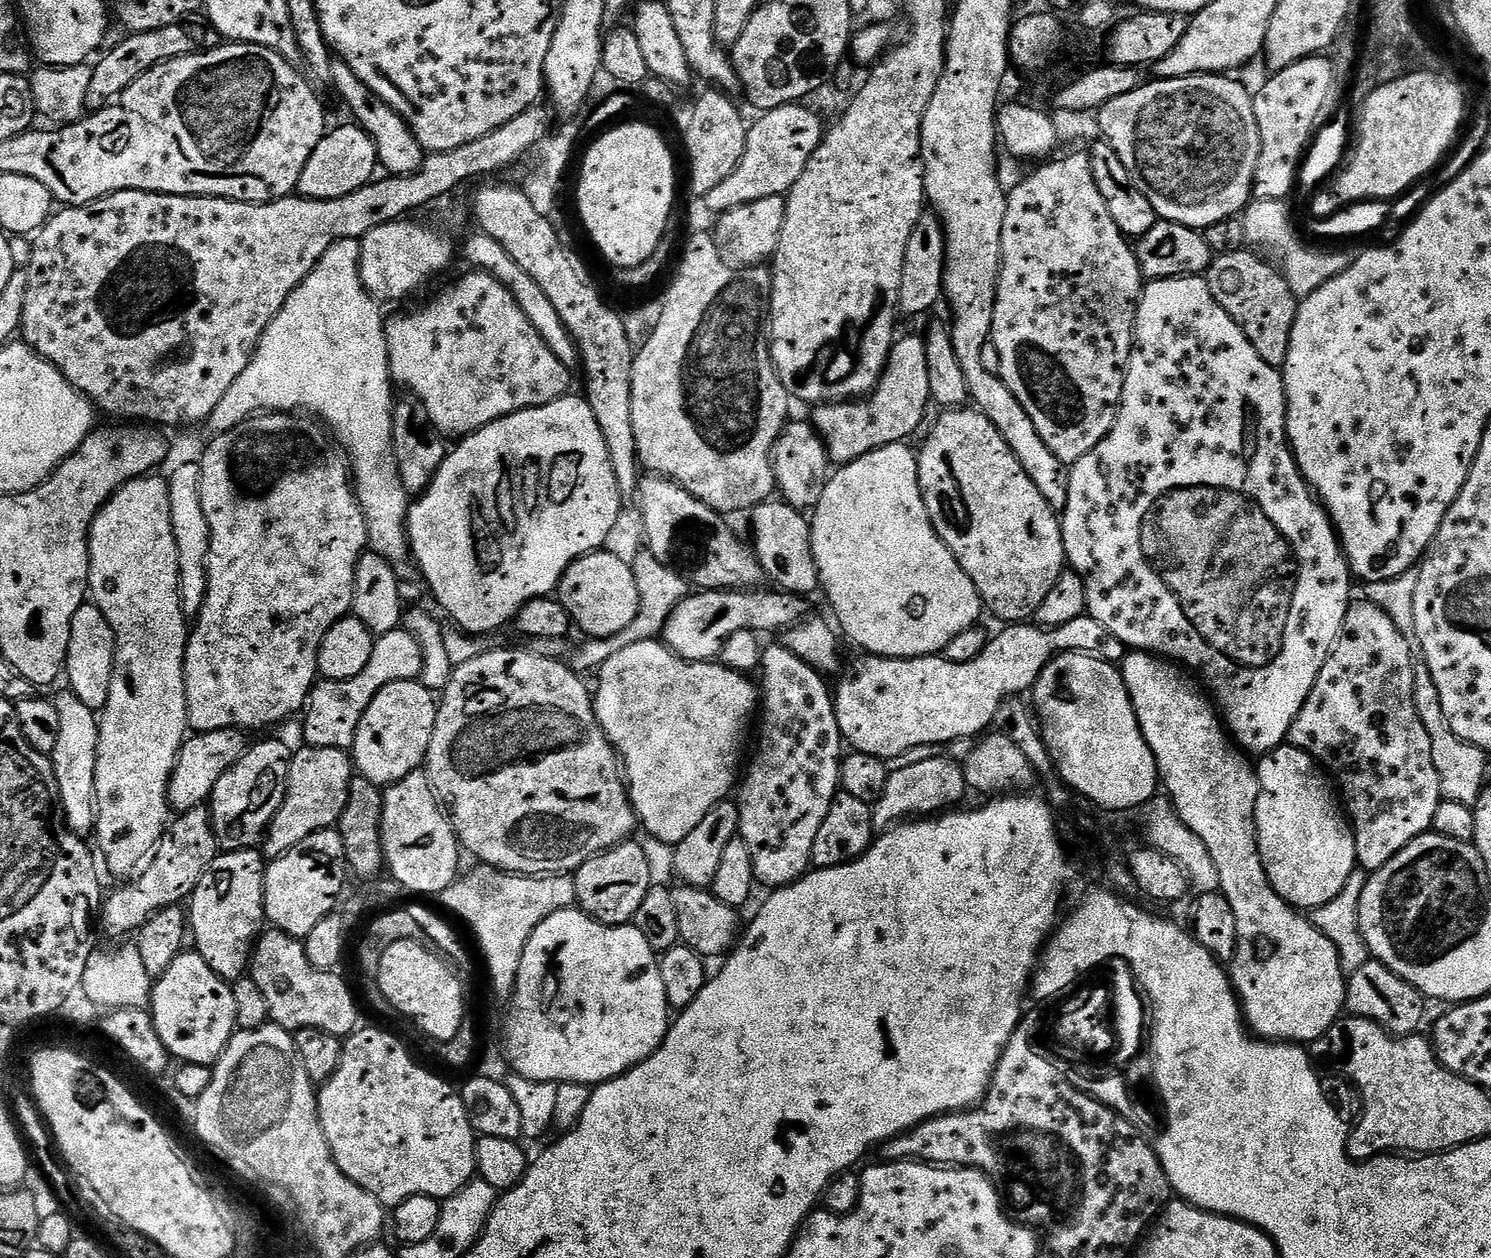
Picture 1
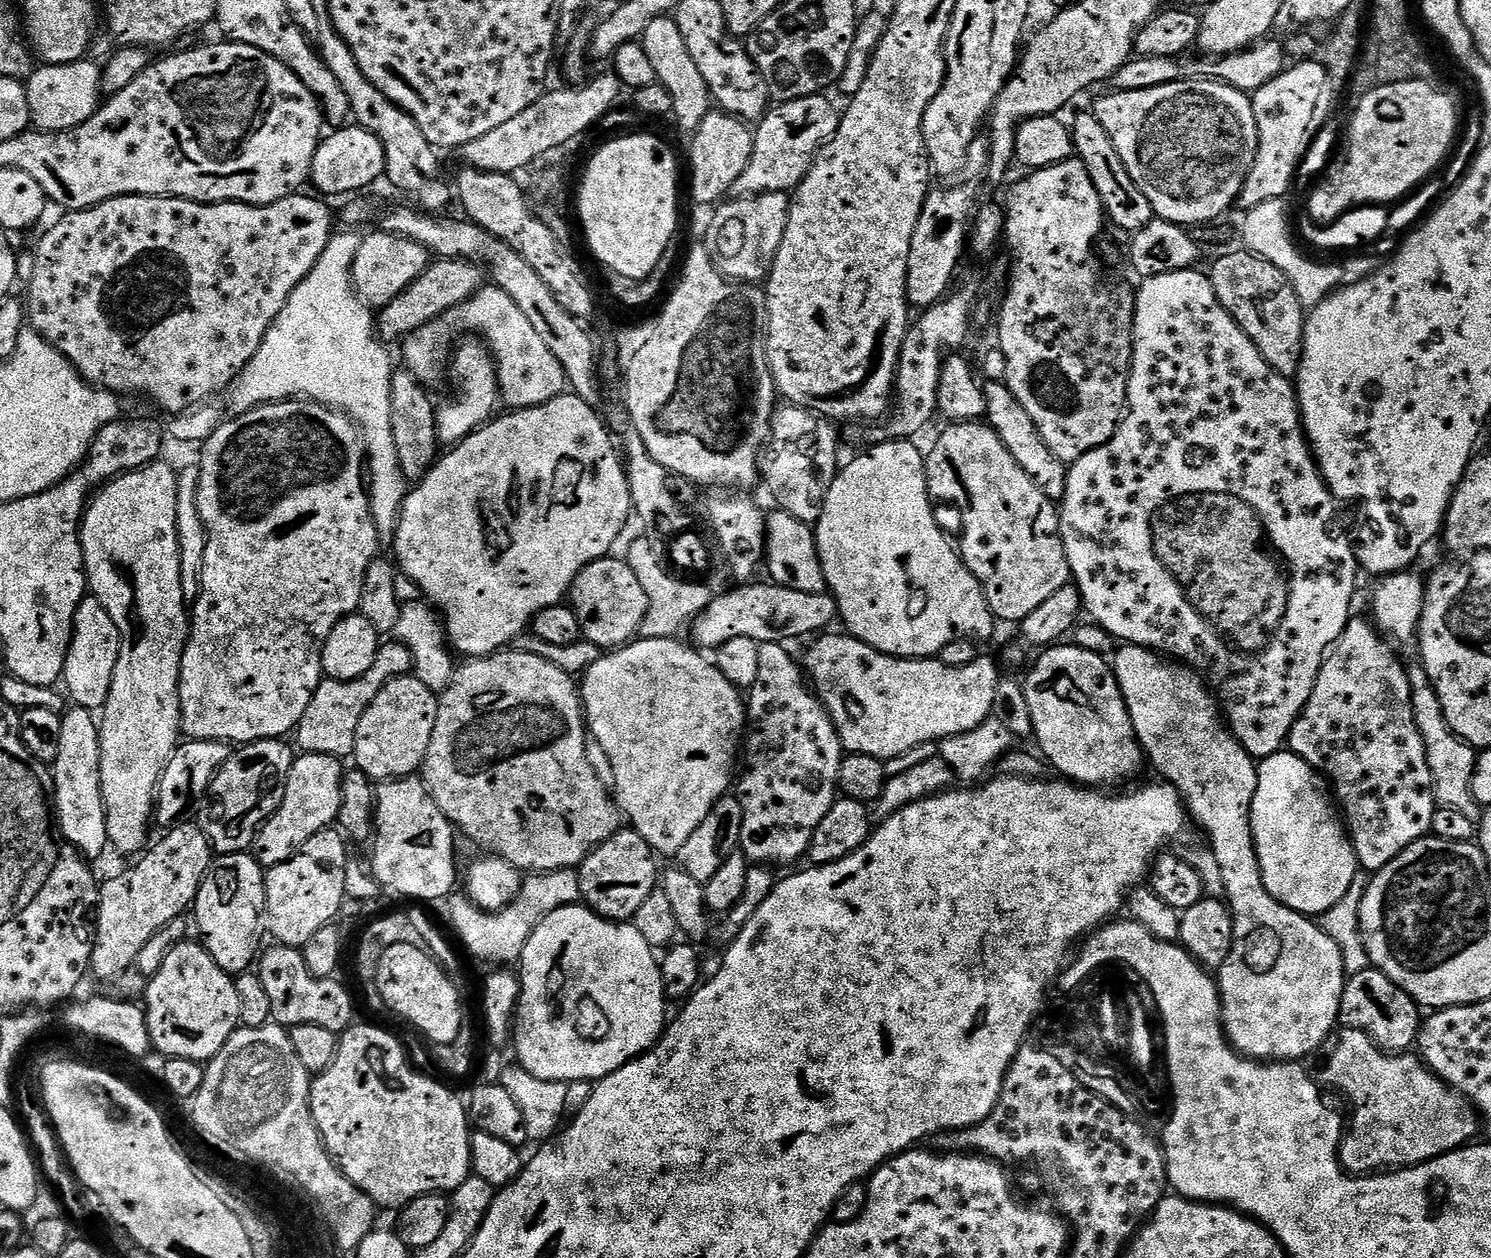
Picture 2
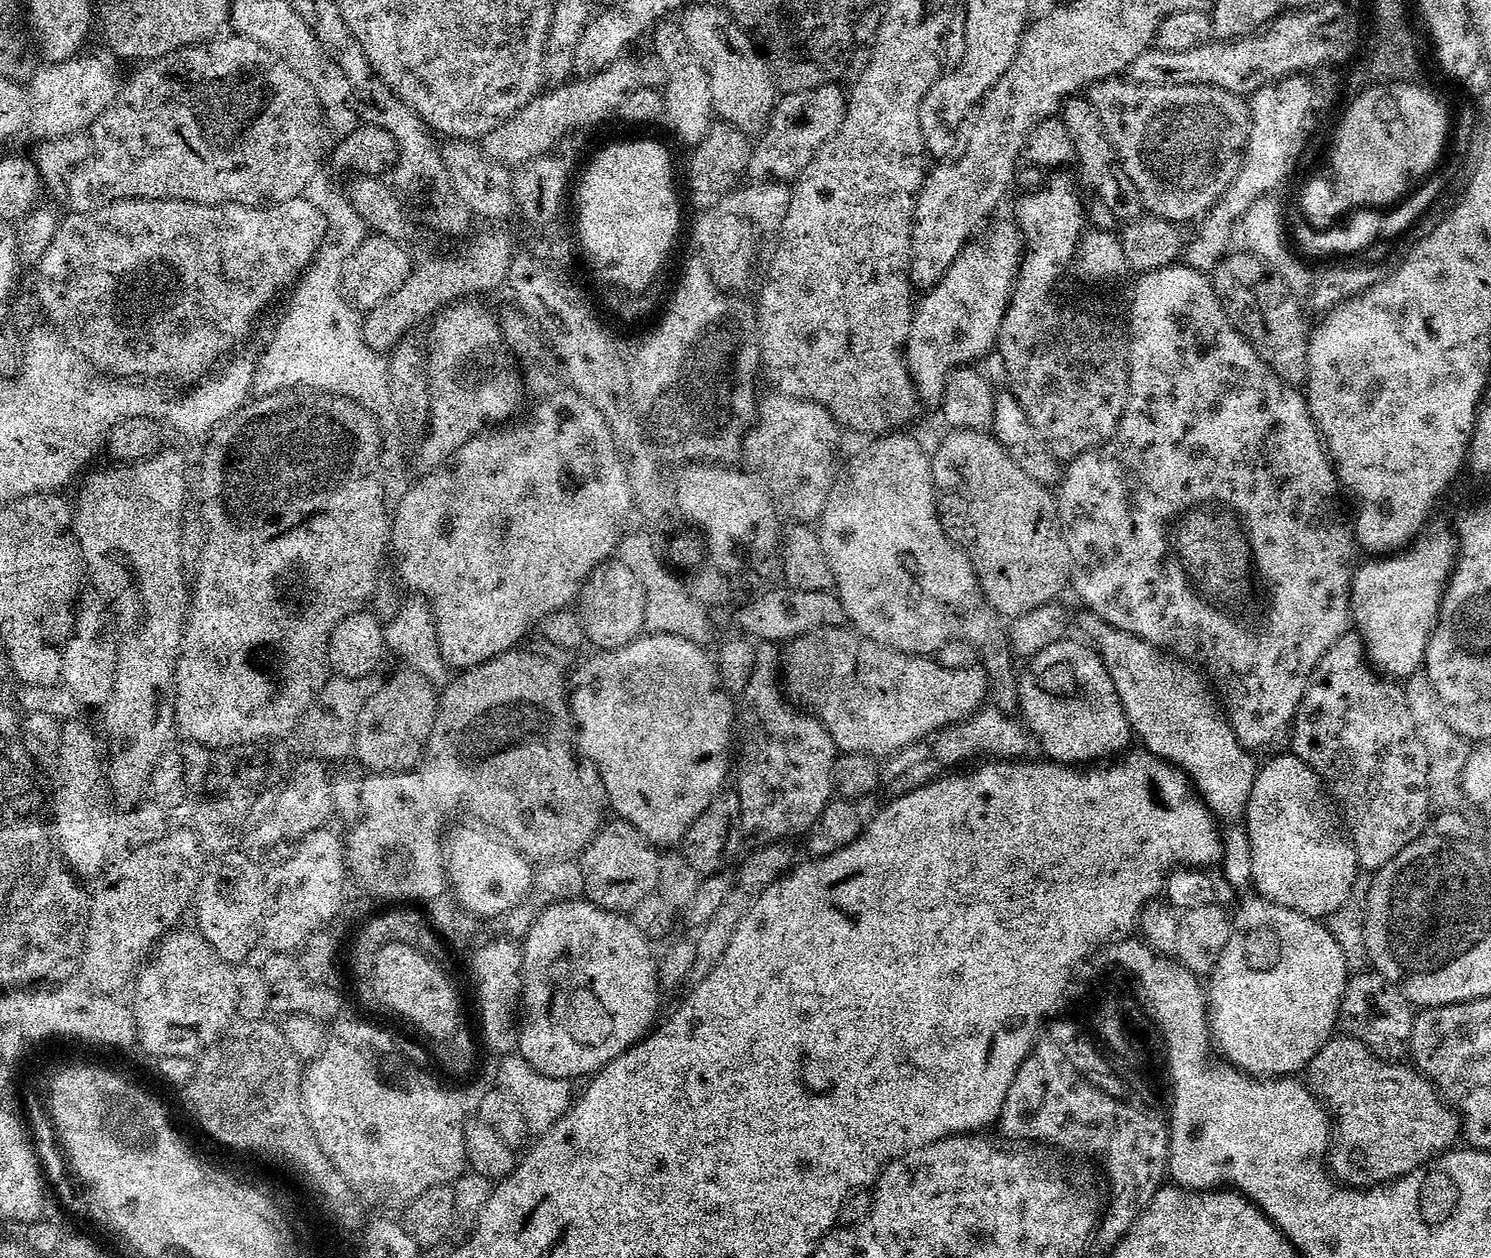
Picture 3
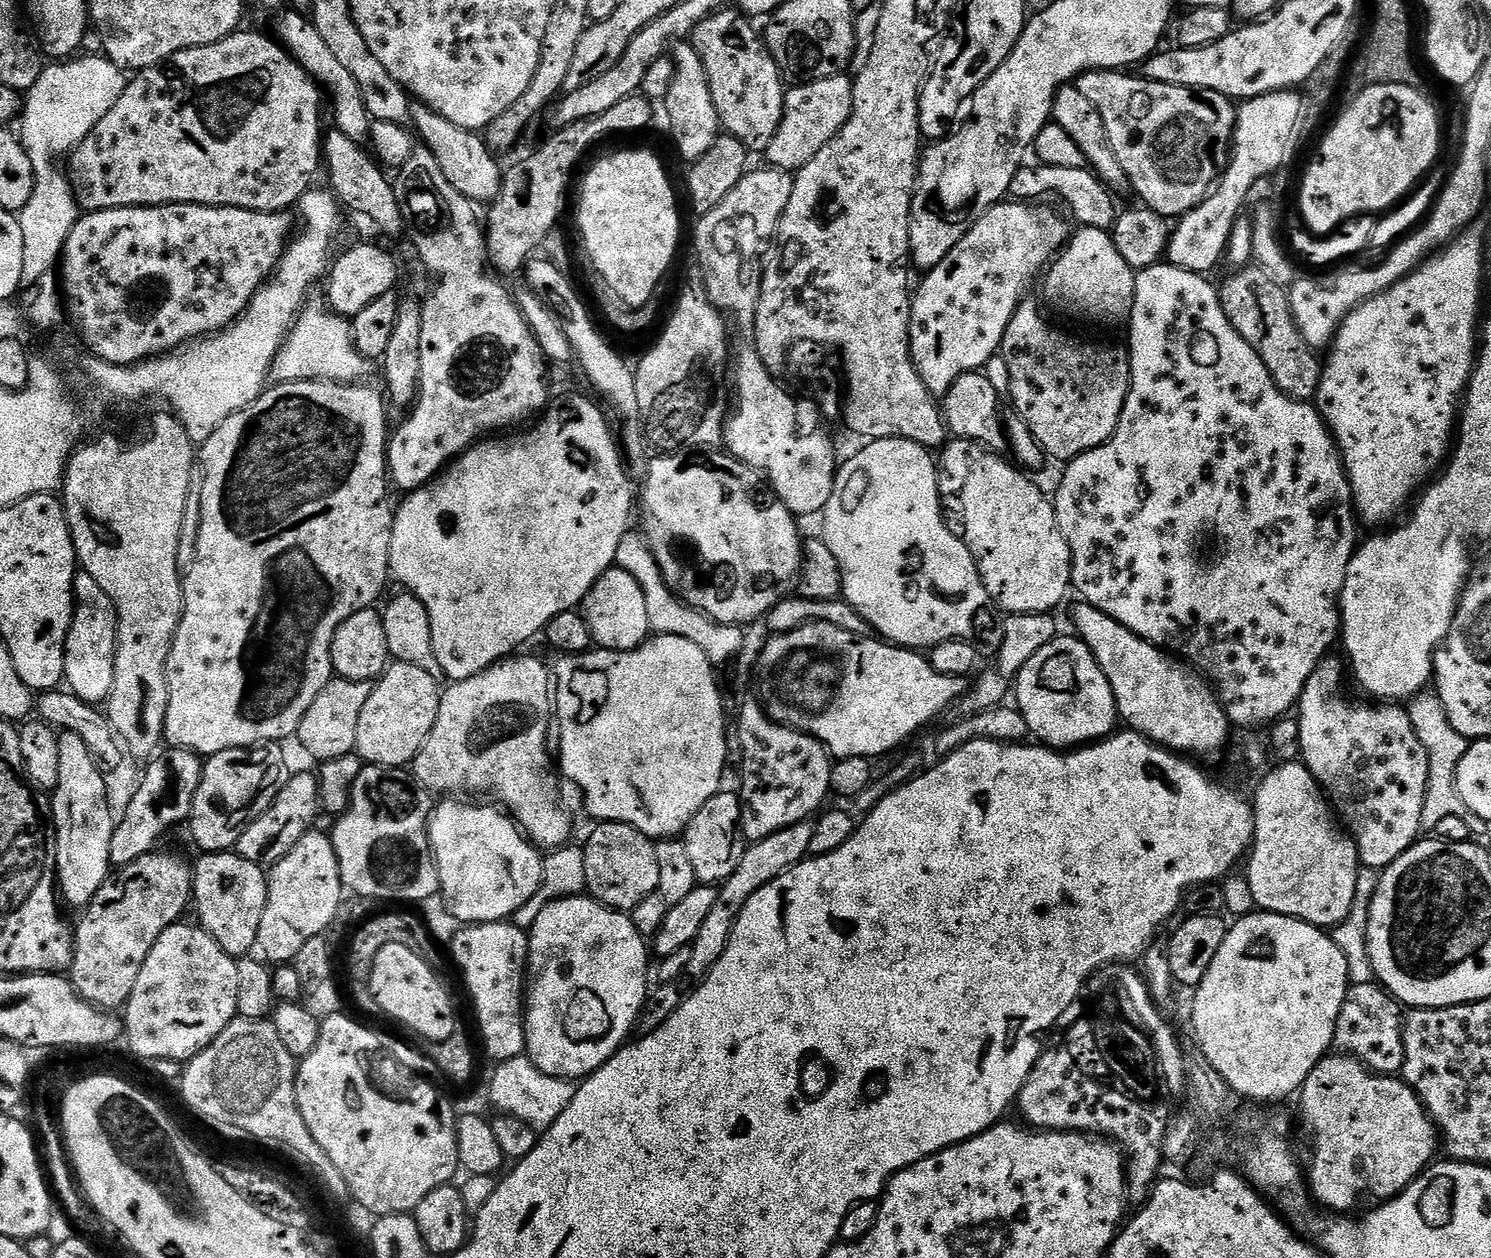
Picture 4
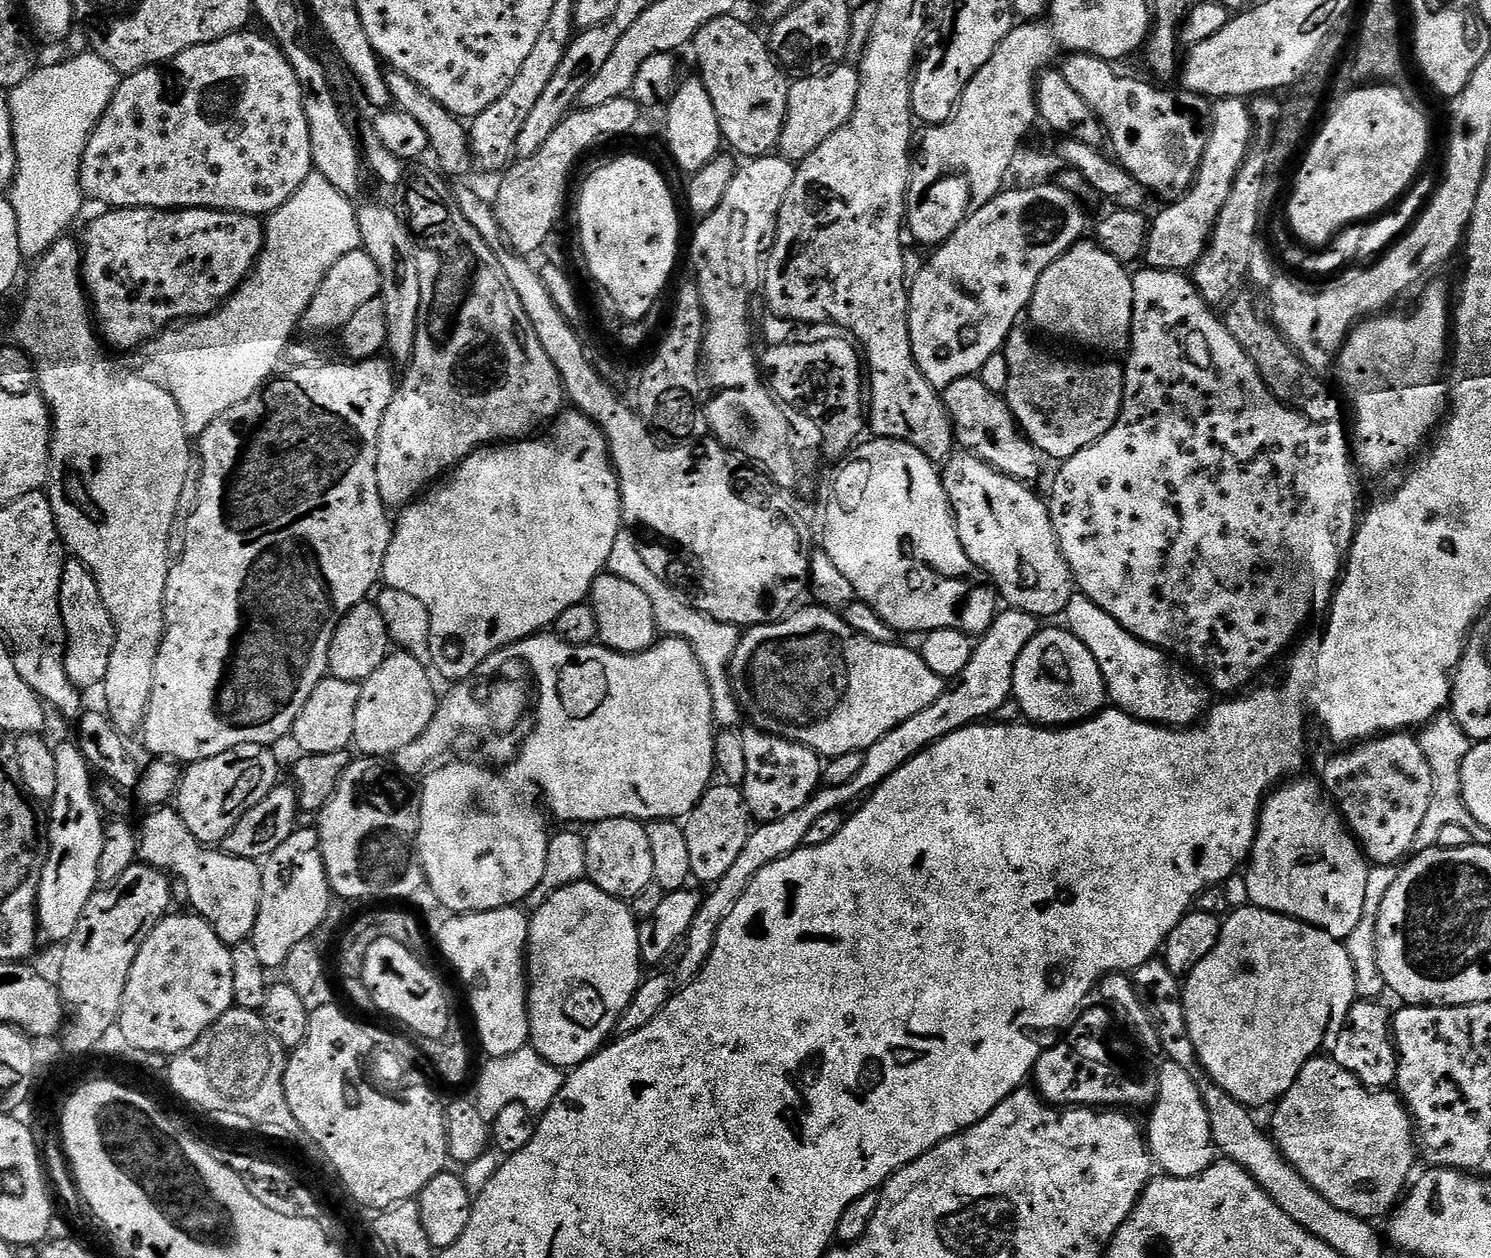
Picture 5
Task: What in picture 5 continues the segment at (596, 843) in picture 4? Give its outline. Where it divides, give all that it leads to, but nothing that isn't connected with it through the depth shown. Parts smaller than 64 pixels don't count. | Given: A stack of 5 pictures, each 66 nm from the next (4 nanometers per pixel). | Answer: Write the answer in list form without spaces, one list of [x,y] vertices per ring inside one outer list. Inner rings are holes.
[[[610,818],[589,827],[584,836],[586,846],[587,879],[598,890],[616,900],[639,901],[644,892],[654,884],[654,858],[650,855],[648,828],[639,820]]]

